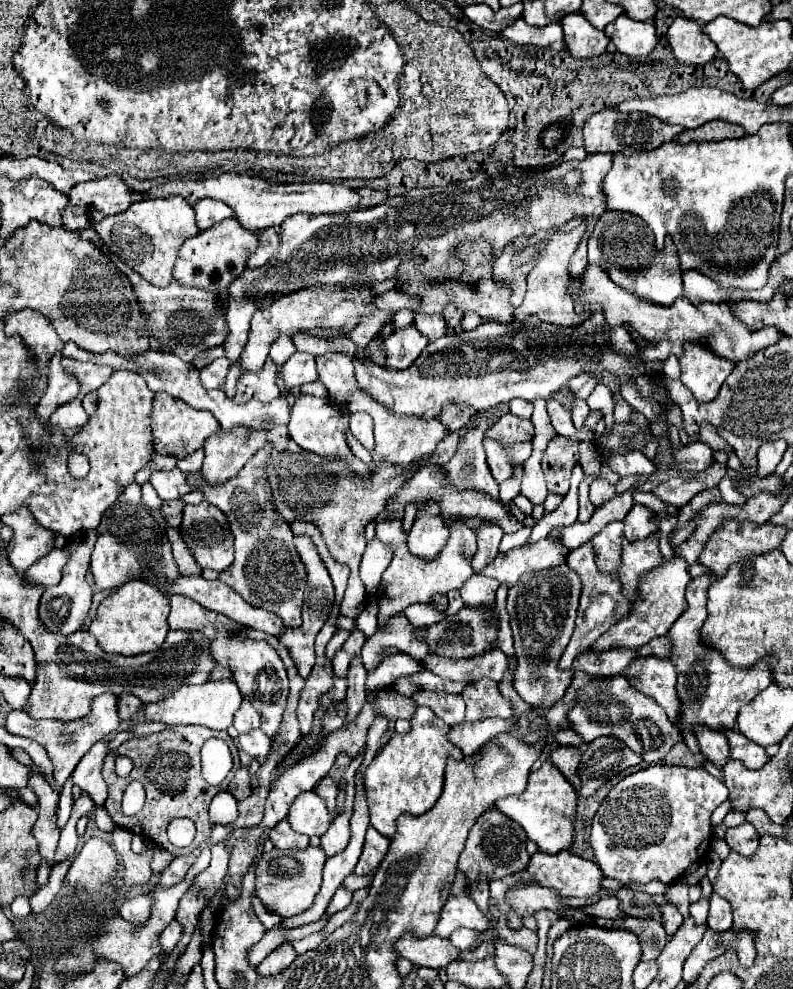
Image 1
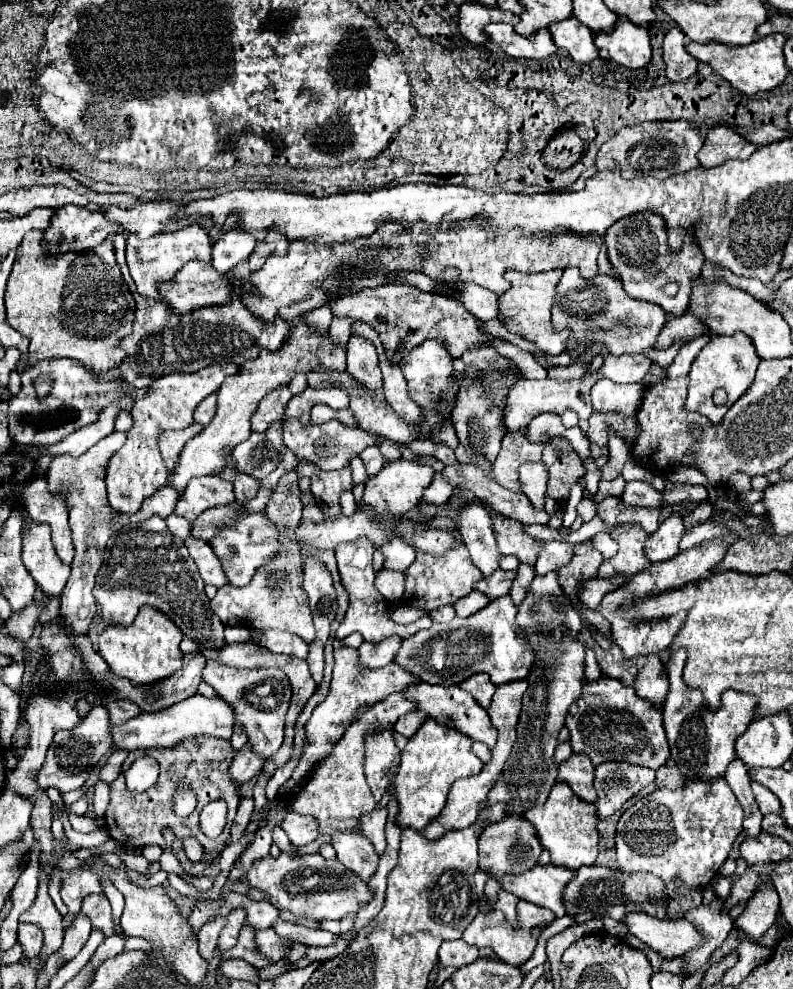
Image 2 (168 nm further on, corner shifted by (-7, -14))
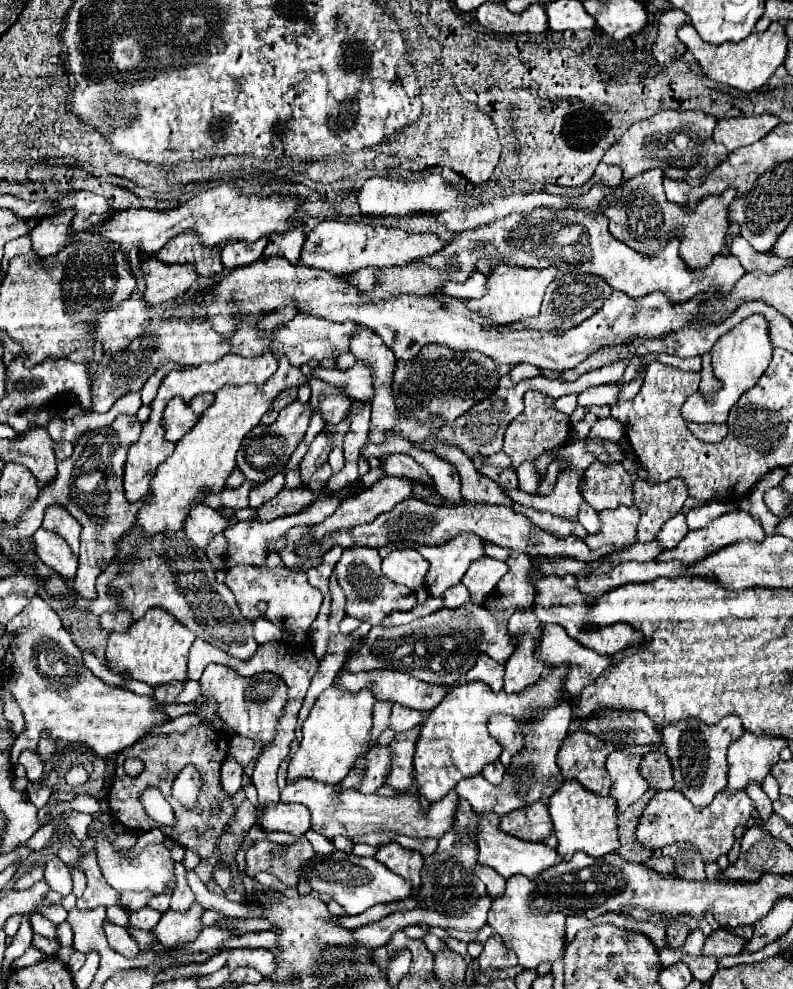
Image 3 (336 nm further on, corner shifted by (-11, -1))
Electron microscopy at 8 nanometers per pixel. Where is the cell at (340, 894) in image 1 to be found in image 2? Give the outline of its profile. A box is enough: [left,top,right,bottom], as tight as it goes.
[255,928,290,964]

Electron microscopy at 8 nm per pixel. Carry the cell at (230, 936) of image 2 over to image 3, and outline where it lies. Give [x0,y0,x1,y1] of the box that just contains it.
[246,837,314,887]

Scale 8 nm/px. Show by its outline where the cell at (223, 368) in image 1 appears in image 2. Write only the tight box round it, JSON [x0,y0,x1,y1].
[194,394,216,426]

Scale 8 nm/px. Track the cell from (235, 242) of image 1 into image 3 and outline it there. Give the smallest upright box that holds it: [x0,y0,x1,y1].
[142,257,200,305]

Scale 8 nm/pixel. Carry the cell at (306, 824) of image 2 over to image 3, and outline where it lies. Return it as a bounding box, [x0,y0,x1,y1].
[260,803,312,837]

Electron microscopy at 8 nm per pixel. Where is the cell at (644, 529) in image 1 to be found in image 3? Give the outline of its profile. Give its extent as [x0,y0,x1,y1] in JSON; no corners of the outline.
[656,513,688,549]

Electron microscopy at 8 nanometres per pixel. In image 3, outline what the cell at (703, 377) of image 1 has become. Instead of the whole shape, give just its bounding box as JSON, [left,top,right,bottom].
[682,315,772,423]

